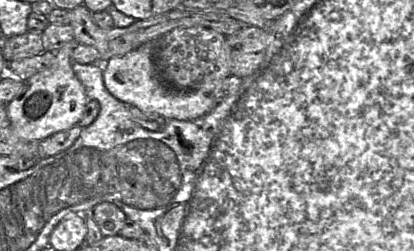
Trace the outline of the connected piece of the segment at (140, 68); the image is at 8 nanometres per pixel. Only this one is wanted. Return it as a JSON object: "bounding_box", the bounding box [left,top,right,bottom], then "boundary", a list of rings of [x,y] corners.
{"bounding_box":[104,42,216,120],"boundary":[[[154,42],[107,61],[104,84],[118,100],[135,106],[147,113],[156,113],[167,120],[194,120],[212,111],[216,103],[210,93],[178,91],[168,86],[161,78],[154,60]]]}

